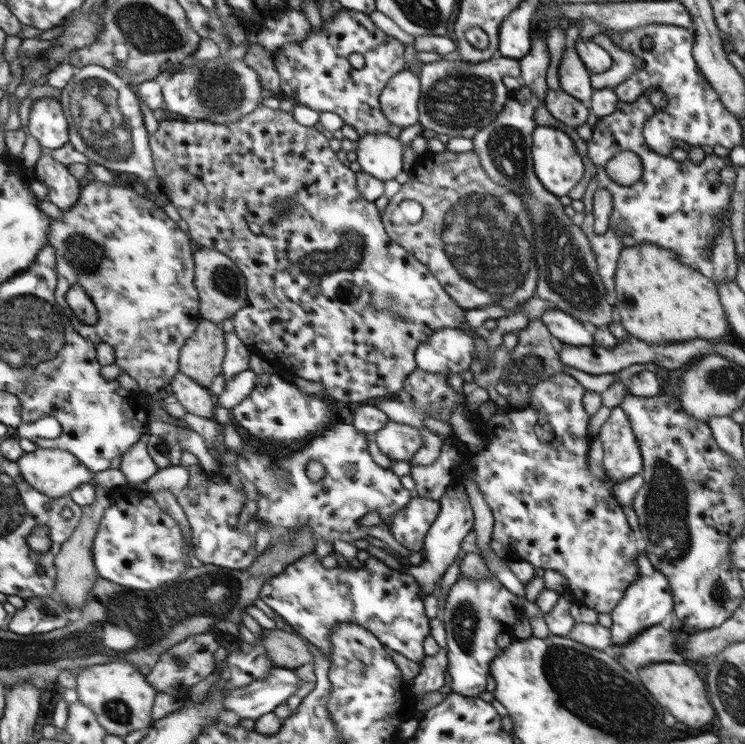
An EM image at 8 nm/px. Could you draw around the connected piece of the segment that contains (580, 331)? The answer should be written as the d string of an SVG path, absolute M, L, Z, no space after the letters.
M548 310L541 317L542 322L549 328L553 340L559 344L571 346L592 346L595 345L593 331L574 319L566 311Z

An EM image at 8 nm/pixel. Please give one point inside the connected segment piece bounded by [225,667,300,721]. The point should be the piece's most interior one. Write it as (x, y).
(261, 697)

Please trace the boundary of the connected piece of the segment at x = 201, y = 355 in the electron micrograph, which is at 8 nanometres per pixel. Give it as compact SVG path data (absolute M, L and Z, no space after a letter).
M205 320L198 332L187 343L181 357L181 371L196 379L205 387L224 374L228 344L224 329L216 323Z

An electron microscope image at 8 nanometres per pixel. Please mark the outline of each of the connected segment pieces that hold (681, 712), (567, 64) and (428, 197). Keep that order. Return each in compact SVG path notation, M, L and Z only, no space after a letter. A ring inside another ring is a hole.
M656 662L650 663L638 670L639 677L642 682L652 690L652 694L656 698L660 698L660 702L664 702L664 706L668 706L670 714L682 722L688 724L692 728L700 728L706 722L710 724L714 718L714 709L710 706L710 702L706 704L706 688L702 678L698 678L698 674L690 668L686 662Z
M570 22L569 29L565 32L565 46L562 59L558 67L558 77L563 91L574 96L591 108L591 98L594 89L590 84L591 72L584 66L575 44L581 32L579 22Z
M473 150L456 153L427 151L418 156L406 183L389 199L381 212L387 234L399 243L404 250L411 251L421 263L424 263L448 296L462 310L482 309L500 305L504 312L516 310L530 296L536 296L538 288L538 266L536 265L536 239L531 218L524 206L523 198L496 184L484 170L482 160ZM404 200L416 200L423 206L423 215L415 224L408 223L399 211L398 205Z

